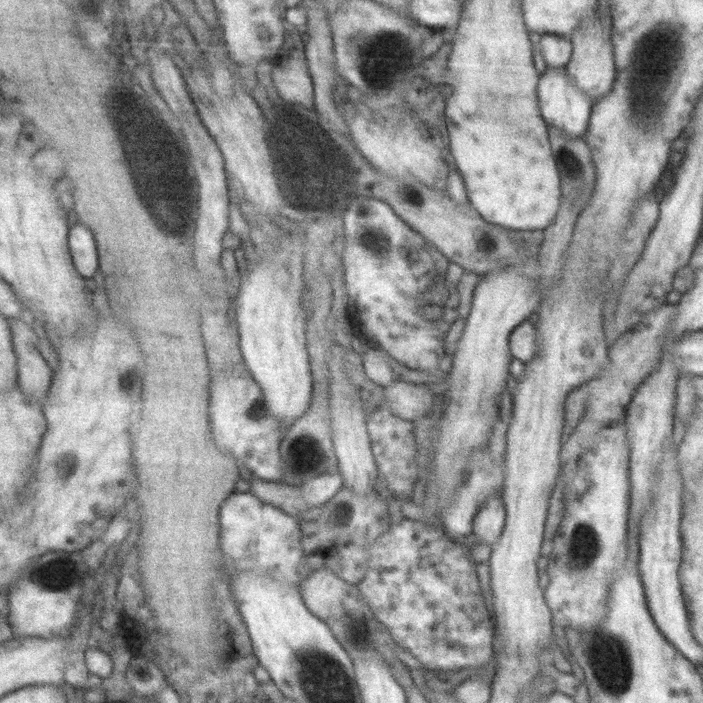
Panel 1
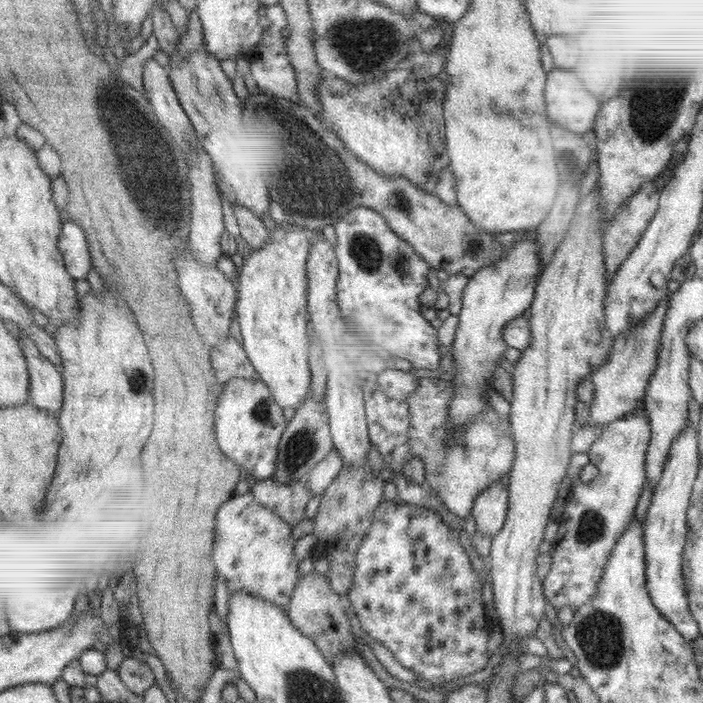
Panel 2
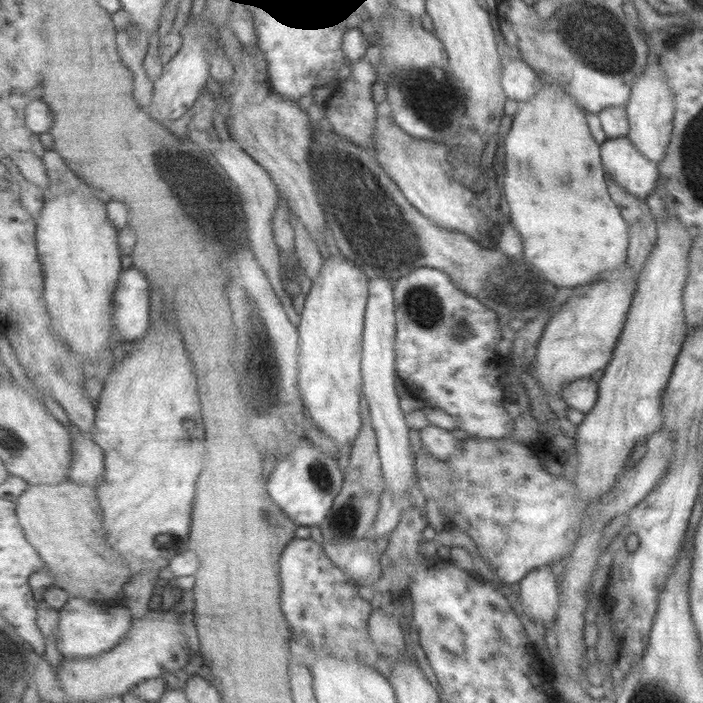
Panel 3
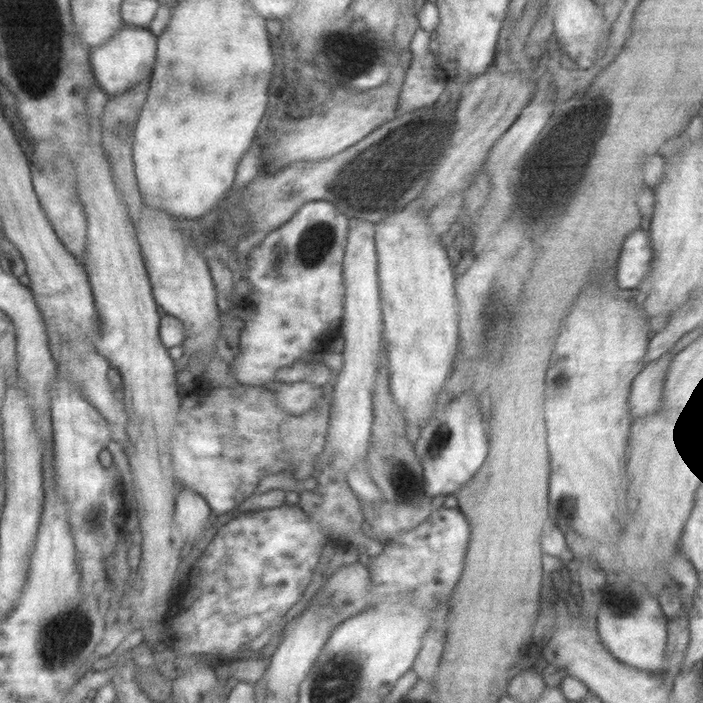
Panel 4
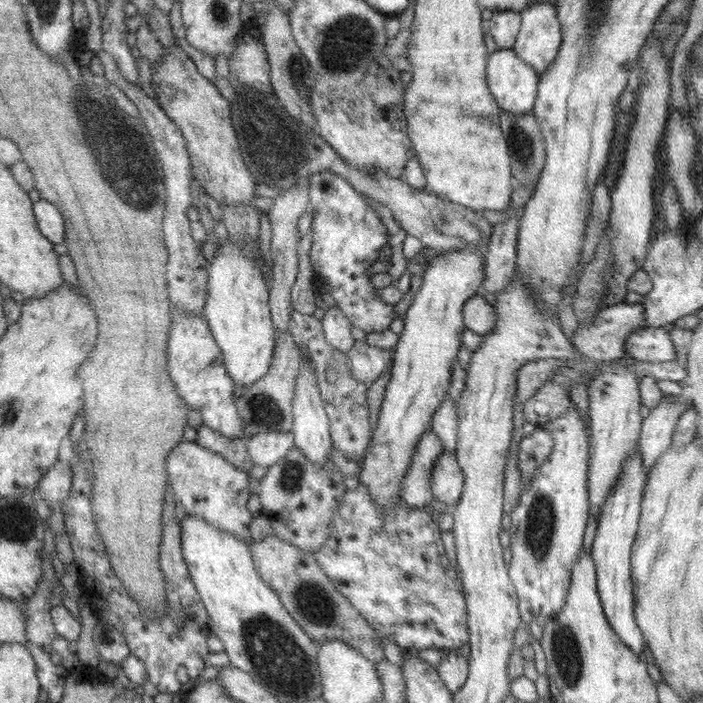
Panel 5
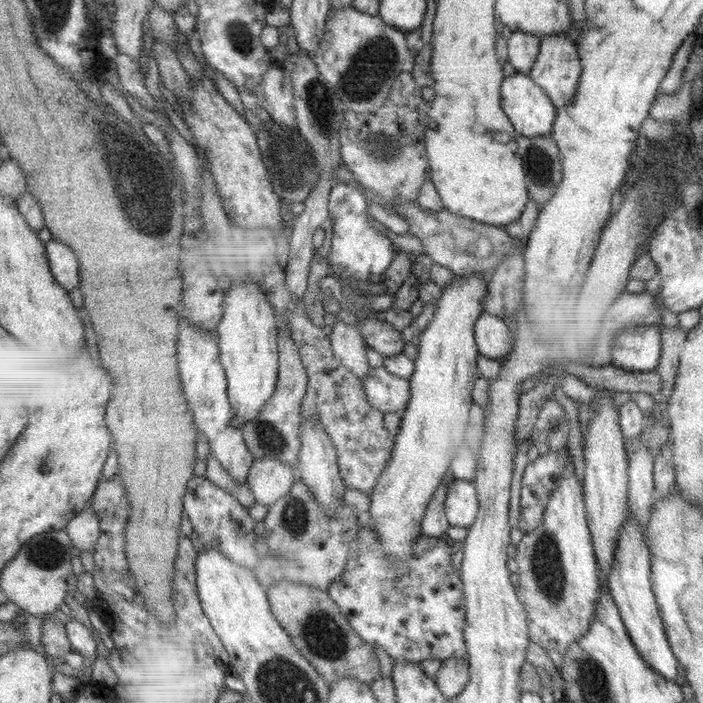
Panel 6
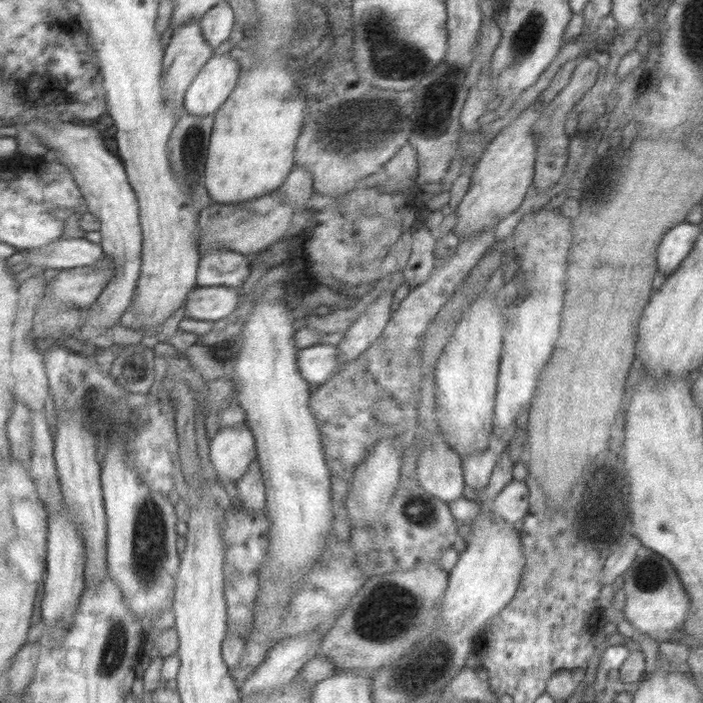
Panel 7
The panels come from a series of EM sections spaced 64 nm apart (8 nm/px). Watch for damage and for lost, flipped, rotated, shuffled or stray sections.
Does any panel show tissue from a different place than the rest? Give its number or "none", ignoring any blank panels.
none

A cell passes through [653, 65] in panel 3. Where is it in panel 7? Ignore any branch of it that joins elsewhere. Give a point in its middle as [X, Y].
[185, 56]

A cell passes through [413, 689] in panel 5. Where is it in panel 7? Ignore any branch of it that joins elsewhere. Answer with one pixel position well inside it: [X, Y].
[282, 660]

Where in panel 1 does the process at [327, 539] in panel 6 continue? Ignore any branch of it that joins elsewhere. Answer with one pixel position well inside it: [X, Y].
[352, 524]

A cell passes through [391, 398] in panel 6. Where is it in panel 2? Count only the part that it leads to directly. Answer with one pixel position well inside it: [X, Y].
[401, 383]

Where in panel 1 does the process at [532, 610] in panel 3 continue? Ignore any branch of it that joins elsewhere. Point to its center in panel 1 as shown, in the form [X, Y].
[491, 522]

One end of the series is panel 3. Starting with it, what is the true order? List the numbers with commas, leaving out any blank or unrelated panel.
3, 4, 2, 1, 5, 6, 7

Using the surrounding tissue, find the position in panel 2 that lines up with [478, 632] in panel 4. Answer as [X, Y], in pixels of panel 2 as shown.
[186, 626]

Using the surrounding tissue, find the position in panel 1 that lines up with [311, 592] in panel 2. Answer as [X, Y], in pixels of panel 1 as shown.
[325, 582]

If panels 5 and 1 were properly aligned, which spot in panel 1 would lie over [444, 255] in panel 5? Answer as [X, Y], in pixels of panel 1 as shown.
[490, 282]

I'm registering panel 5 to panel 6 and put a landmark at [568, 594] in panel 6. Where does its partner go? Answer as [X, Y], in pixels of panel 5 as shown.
[553, 568]

